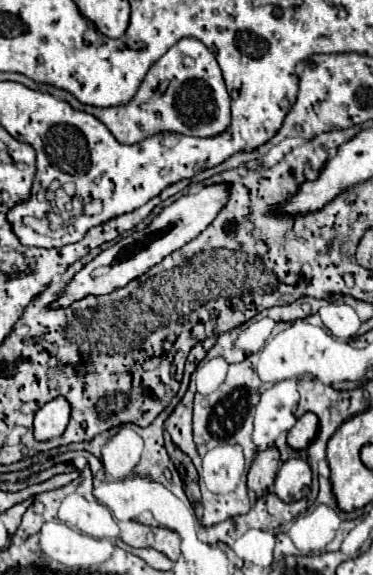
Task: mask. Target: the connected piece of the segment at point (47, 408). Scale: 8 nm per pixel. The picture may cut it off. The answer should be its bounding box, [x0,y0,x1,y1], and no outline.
[34,396,70,440]

